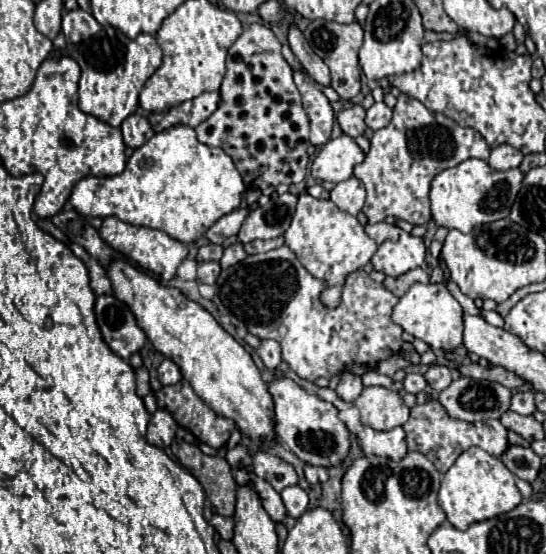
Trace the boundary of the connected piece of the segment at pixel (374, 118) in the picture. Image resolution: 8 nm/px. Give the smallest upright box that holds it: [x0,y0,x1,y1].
[365,104,391,130]

